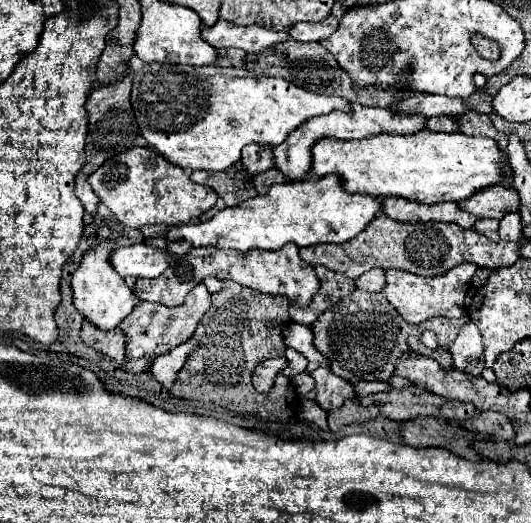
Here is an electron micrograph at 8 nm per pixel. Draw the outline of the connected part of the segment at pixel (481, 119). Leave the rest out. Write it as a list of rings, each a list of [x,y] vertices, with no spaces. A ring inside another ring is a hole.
[[[468,111],[468,115],[462,115],[458,119],[458,127],[464,135],[482,135],[482,137],[490,137],[498,143],[500,149],[506,149],[508,145],[508,135],[500,133],[488,115],[482,115],[478,111]]]

